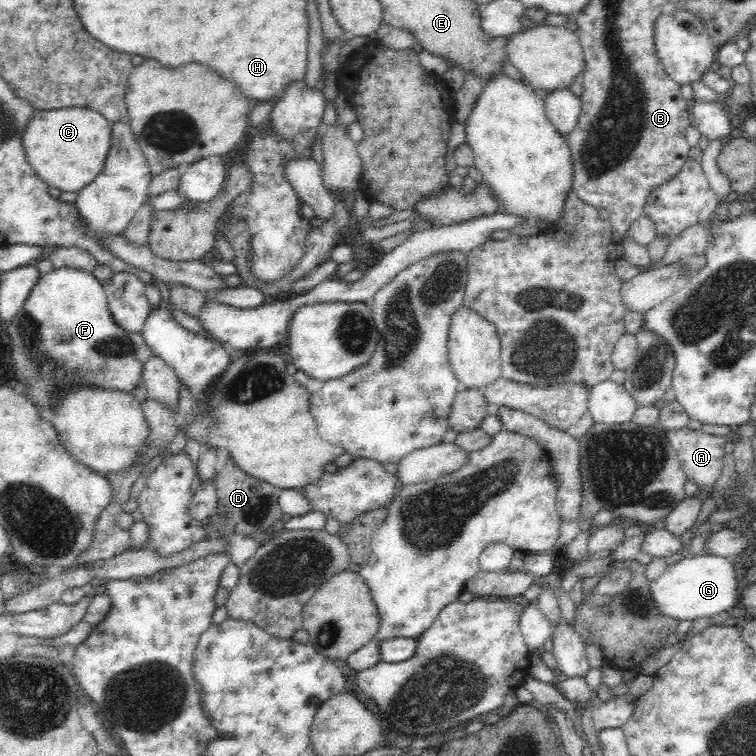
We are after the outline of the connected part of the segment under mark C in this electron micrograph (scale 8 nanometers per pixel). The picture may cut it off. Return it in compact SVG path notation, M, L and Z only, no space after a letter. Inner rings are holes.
M37 109L26 122L21 146L29 166L48 187L78 193L101 172L110 149L111 122L94 109Z

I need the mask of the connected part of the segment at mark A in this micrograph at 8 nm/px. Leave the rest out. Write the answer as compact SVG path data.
M684 427L667 430L667 437L678 453L686 480L695 483L698 492L708 494L720 478L729 436L712 436Z

